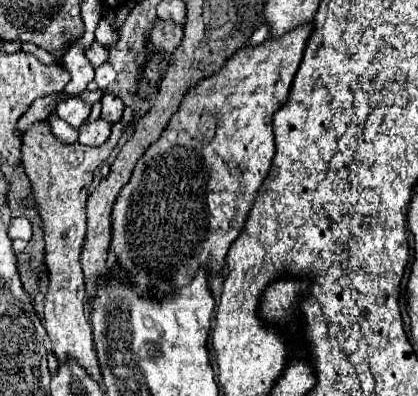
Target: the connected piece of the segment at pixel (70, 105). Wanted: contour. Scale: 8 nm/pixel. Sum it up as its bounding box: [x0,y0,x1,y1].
[56,97,90,129]

